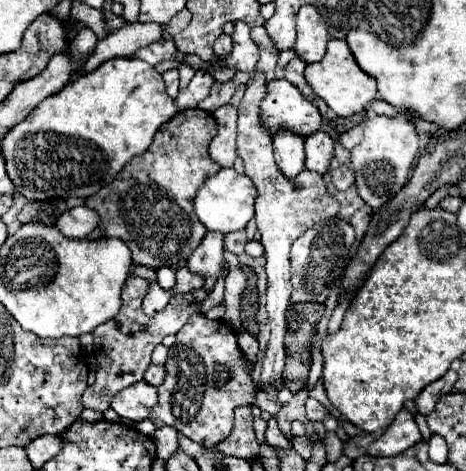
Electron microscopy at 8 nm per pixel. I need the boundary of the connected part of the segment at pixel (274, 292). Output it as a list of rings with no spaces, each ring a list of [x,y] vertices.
[[[257,74],[255,82],[245,90],[245,96],[239,104],[239,132],[237,132],[237,148],[239,156],[245,162],[245,174],[253,180],[253,184],[259,190],[259,198],[255,202],[255,220],[257,230],[261,232],[261,244],[265,248],[265,270],[267,270],[267,314],[271,324],[271,338],[263,356],[263,370],[259,384],[255,392],[261,392],[267,384],[273,384],[285,366],[285,312],[289,308],[291,298],[291,280],[289,280],[289,248],[291,244],[309,230],[317,220],[333,218],[337,216],[339,204],[337,200],[325,192],[323,176],[309,174],[309,170],[303,170],[297,178],[289,180],[281,174],[273,160],[273,148],[271,148],[271,136],[267,130],[259,126],[259,104],[261,98],[265,98],[265,76]]]

